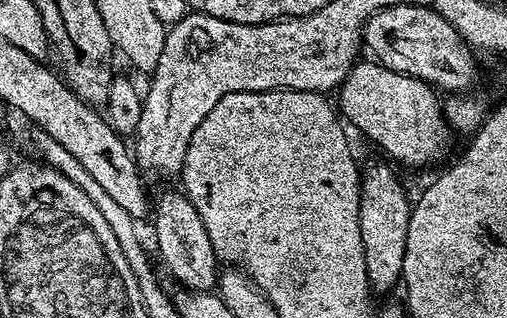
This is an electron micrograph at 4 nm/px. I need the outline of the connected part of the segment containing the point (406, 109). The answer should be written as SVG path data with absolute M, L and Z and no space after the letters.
M362 59L337 90L336 105L341 116L368 140L375 141L391 157L387 157L391 162L418 169L436 161L445 162L450 149L452 130L437 95L435 86L427 81L392 71L373 59Z

